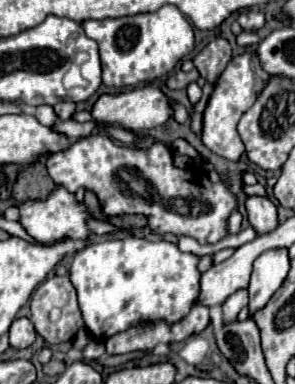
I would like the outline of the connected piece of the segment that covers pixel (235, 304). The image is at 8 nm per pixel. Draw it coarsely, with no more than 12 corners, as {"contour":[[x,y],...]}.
{"contour":[[239,290],[223,304],[223,324],[231,324],[247,306],[247,290]]}

